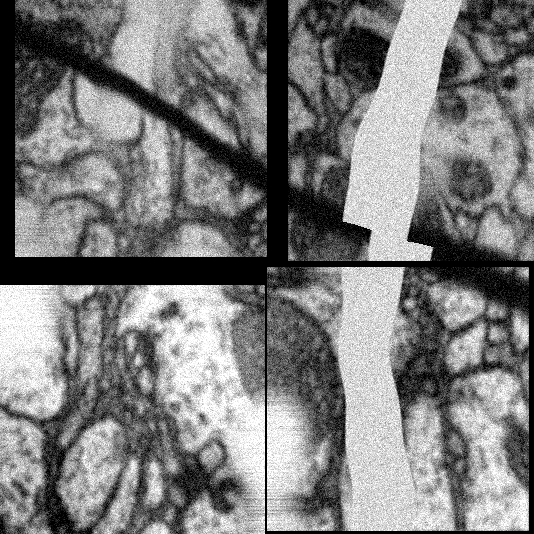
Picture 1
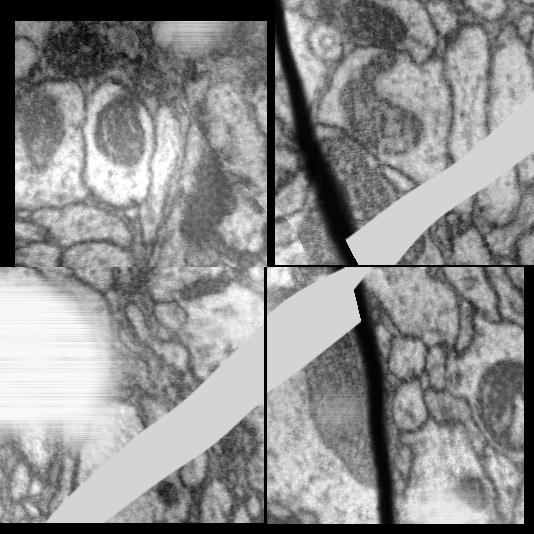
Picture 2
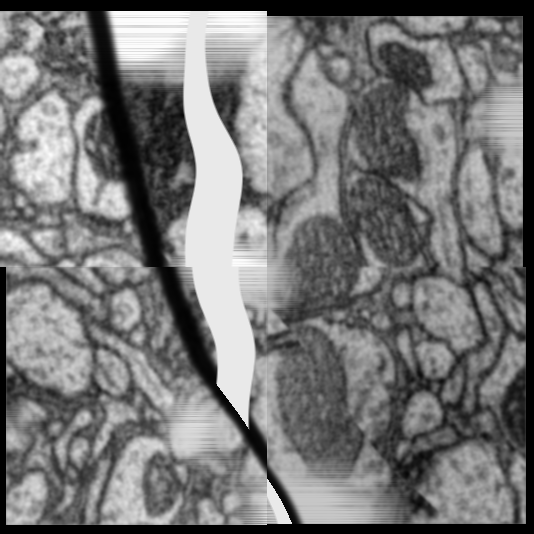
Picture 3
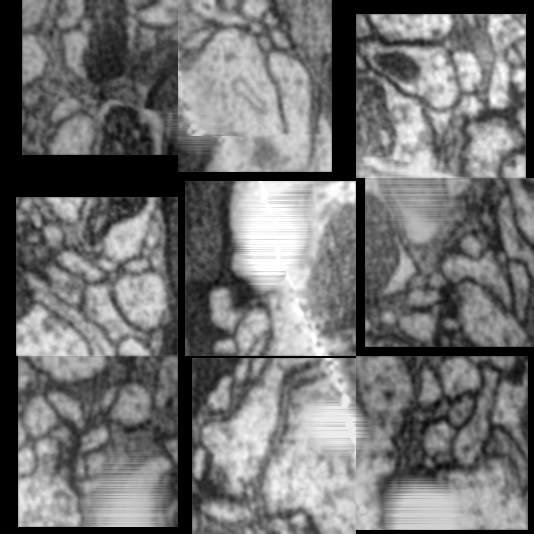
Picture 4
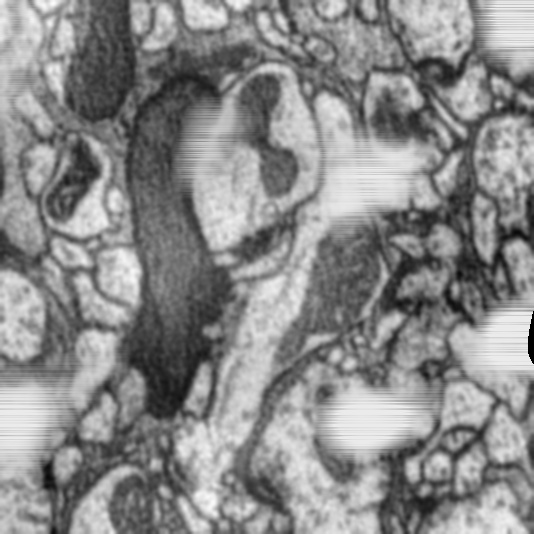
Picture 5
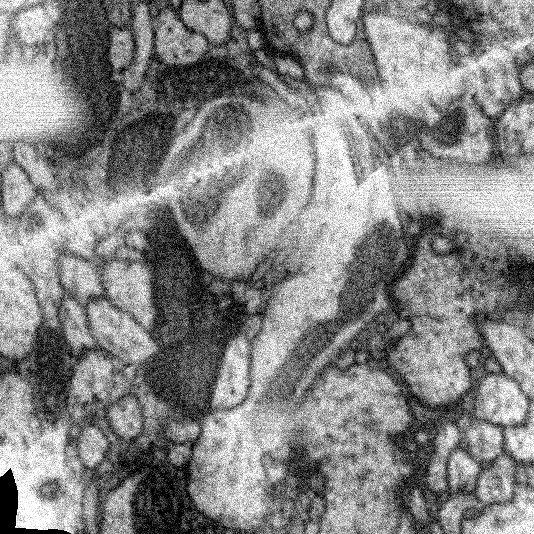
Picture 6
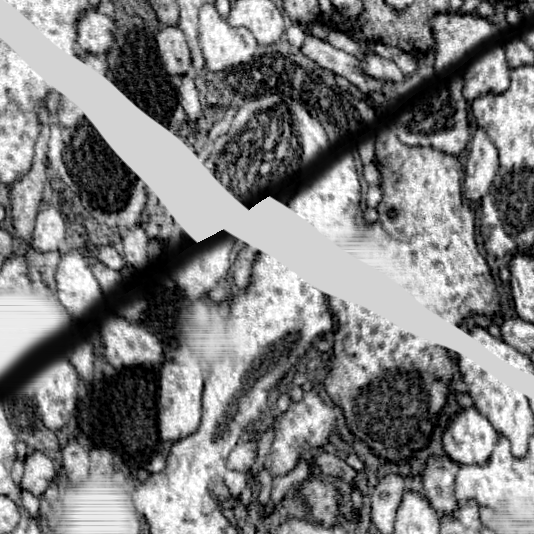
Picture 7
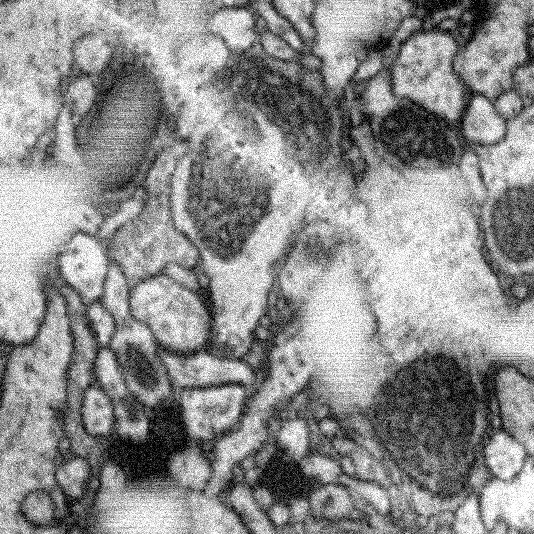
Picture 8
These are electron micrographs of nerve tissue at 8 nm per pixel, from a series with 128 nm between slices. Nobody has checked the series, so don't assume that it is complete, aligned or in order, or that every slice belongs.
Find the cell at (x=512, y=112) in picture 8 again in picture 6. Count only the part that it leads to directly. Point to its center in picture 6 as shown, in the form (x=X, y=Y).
(x=531, y=79)

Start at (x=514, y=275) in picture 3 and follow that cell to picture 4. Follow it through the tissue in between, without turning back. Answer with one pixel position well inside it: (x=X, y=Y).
(x=510, y=239)

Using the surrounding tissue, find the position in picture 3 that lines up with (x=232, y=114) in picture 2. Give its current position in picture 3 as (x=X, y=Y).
(x=178, y=135)

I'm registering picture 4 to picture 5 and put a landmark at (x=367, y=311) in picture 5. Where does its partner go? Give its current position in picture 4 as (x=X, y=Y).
(x=386, y=292)

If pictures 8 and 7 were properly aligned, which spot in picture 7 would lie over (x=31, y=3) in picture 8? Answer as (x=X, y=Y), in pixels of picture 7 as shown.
(x=39, y=1)

